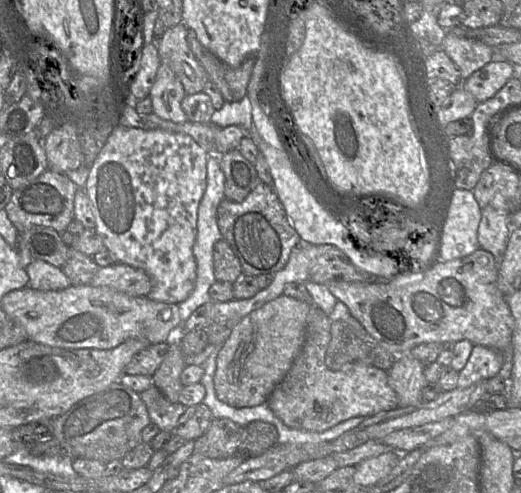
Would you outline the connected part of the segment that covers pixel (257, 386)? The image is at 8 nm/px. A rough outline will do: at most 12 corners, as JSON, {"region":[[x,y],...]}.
{"region":[[281,295],[216,359],[217,398],[264,404],[301,352],[311,305]]}

